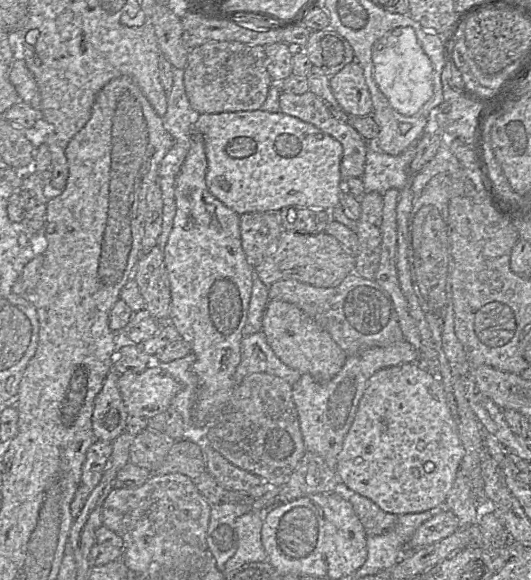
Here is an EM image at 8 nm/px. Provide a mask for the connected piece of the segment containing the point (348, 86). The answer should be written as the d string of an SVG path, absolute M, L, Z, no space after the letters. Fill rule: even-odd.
M356 59L330 78L329 83L336 101L348 116L372 116L371 95Z

